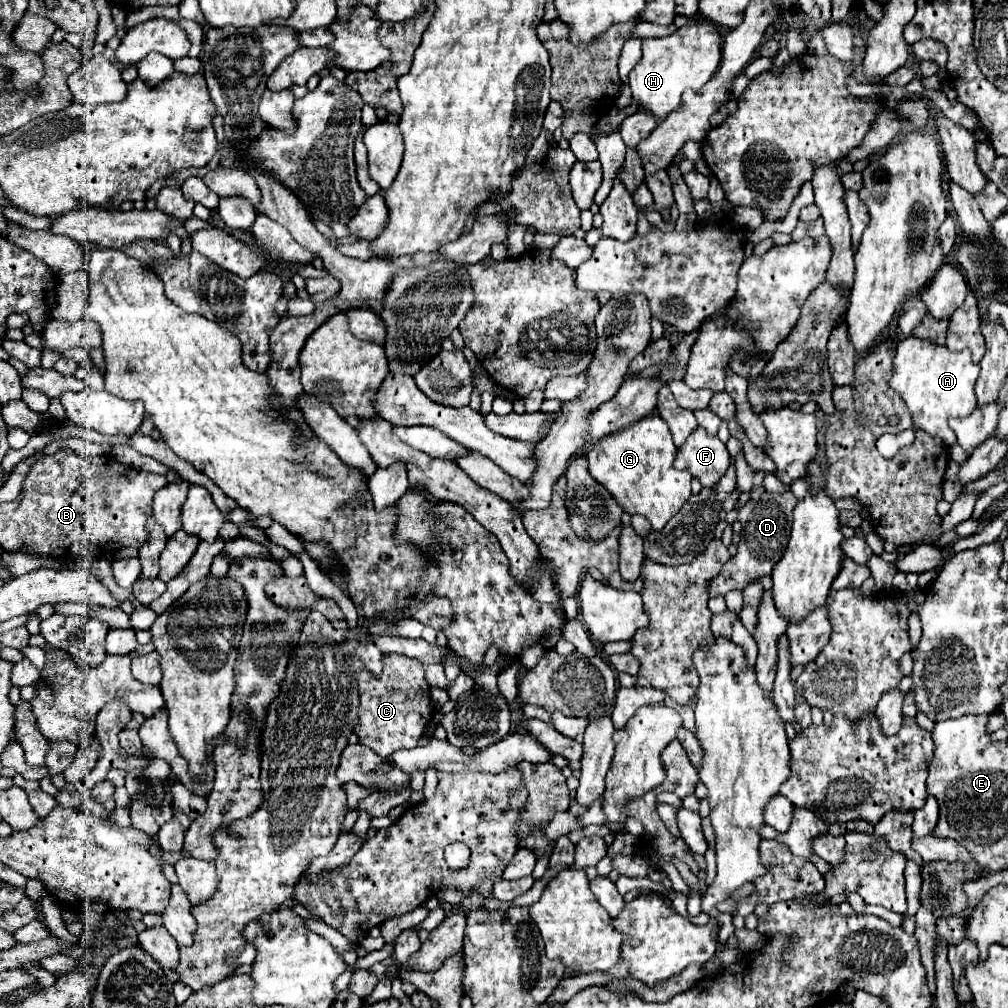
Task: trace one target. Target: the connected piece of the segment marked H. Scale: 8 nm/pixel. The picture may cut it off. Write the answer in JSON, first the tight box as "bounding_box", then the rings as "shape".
{"bounding_box":[630,23,720,119],"shape":[[[712,23],[684,25],[668,37],[642,39],[642,59],[630,71],[632,97],[642,105],[640,109],[656,119],[664,119],[678,111],[682,93],[686,89],[702,89],[716,73],[720,63],[720,33]]]}

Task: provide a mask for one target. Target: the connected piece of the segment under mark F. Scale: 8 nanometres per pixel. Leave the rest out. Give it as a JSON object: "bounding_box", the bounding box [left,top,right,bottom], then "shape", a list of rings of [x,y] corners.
{"bounding_box":[674,427,730,487],"shape":[[[696,427],[678,449],[674,467],[690,471],[704,487],[712,487],[712,483],[724,475],[728,463],[730,455],[726,445],[716,435],[704,431],[704,427]]]}

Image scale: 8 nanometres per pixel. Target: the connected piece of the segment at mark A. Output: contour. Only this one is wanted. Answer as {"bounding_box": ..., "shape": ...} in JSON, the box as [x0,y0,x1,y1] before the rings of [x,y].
{"bounding_box":[890,337,980,447],"shape":[[[906,337],[896,347],[894,375],[890,379],[890,389],[900,393],[910,409],[916,429],[926,431],[932,437],[940,437],[946,447],[956,443],[954,431],[948,427],[952,417],[968,417],[976,409],[974,383],[980,375],[980,367],[972,363],[968,351],[952,353],[936,343],[924,343],[924,339]]]}

